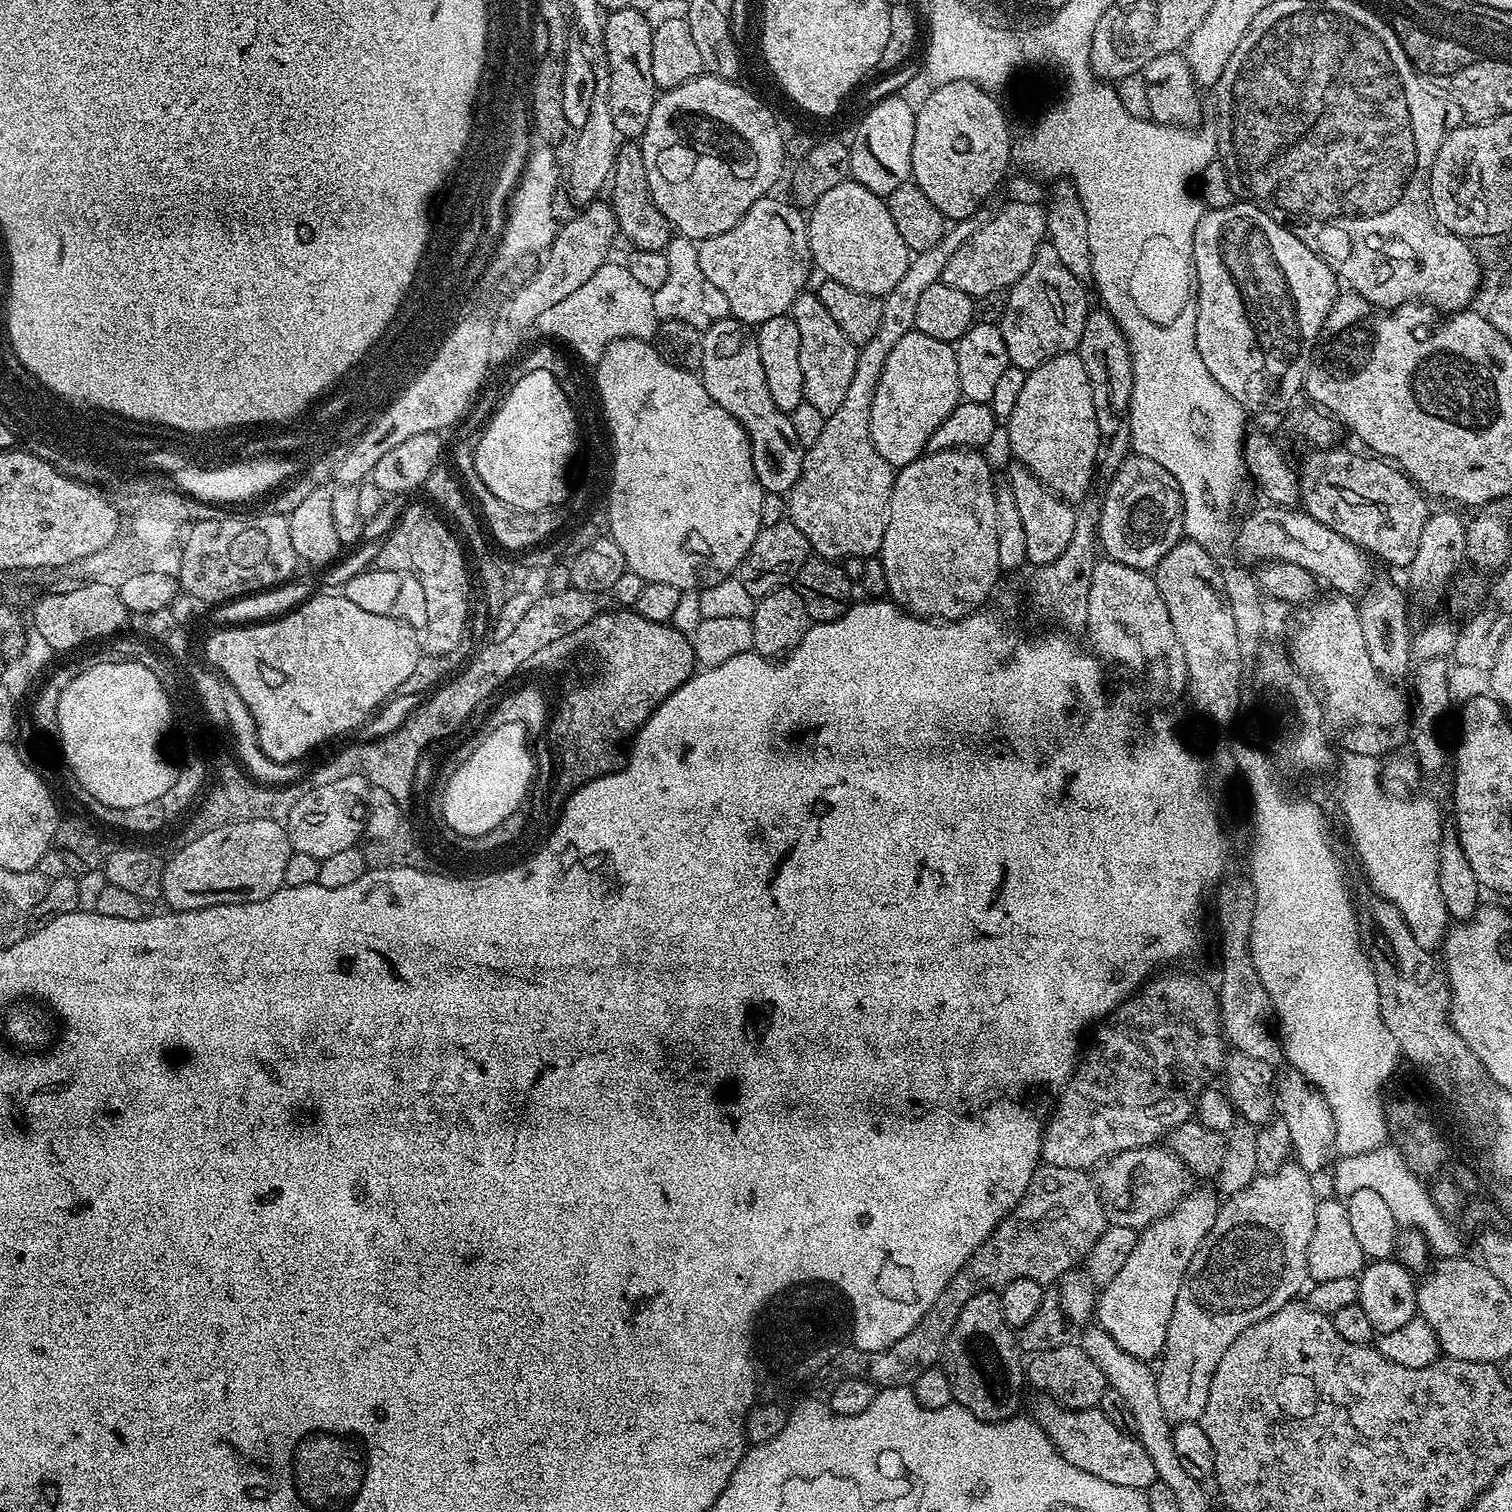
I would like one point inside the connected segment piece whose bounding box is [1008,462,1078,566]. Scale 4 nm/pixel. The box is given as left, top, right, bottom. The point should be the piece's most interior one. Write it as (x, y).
(1049, 522)

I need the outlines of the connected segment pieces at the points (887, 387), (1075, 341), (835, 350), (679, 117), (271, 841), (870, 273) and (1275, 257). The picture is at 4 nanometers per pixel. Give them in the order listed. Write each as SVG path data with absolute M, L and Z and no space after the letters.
M910 331L886 358L870 410L870 434L878 454L894 470L925 455L928 440L961 403L956 349L947 340Z
M1052 243L1041 244L1034 254L1034 262L1030 262L1030 270L1026 270L1026 274L1022 274L1022 278L1018 278L1018 282L1012 285L1007 293L1004 315L998 321L1012 366L1031 370L1063 352L1076 352L1080 348L1084 323L1090 311L1084 288L1082 281L1074 278L1070 270L1066 270L1062 258L1058 258L1058 250L1054 250Z
M805 290L796 297L790 309L790 315L794 326L798 326L798 338L800 339L800 353L798 354L798 362L802 362L802 382L804 383L804 398L807 407L812 407L814 411L820 415L820 418L827 418L830 414L834 414L834 410L838 410L838 406L842 406L842 398L846 398L846 390L850 387L850 378L854 378L854 366L856 365L857 345L850 342L850 338L846 338L846 334L842 334L842 330L838 330L838 322L836 317L830 314L830 310L825 306L823 299L818 295L811 296L811 291Z
M713 74L661 91L638 143L652 201L679 235L689 236L697 242L733 228L754 202L773 191L772 187L786 165L784 136L776 125L775 114L754 93L747 92L740 82Z
M242 820L216 827L173 853L163 863L161 895L173 911L188 911L269 897L283 887L292 844L287 827L279 820Z
M843 180L834 186L834 190L826 190L826 194L822 194L822 198L818 198L818 202L812 205L807 221L808 245L812 251L813 265L817 269L820 267L832 284L840 284L867 296L883 298L887 292L894 290L894 286L898 286L898 278L906 274L910 253L906 242L902 242L902 234L898 234L898 226L894 226L894 218L890 218L885 197L866 190L866 186L855 180Z
M1265 211L1260 213L1260 216L1263 215L1264 220L1268 220L1268 228L1260 228L1260 240L1268 244L1268 256L1272 256L1272 268L1276 268L1280 284L1284 284L1284 296L1288 296L1288 308L1292 308L1292 324L1324 325L1340 294L1336 280L1337 273L1327 261L1310 250L1288 228L1282 227Z

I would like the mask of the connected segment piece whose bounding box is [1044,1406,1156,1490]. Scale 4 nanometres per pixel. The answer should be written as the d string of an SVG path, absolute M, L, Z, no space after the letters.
M1056 1406L1056 1409L1050 1414L1051 1418L1044 1422L1045 1432L1066 1461L1092 1474L1095 1479L1146 1490L1156 1480L1156 1471L1153 1462L1150 1461L1150 1456L1138 1440L1131 1435L1126 1436L1101 1410L1099 1407L1094 1407L1084 1410L1065 1409L1063 1411L1061 1407Z

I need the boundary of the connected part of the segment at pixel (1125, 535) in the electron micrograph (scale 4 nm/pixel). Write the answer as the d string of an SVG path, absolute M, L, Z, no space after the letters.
M1132 454L1121 464L1124 465L1117 470L1116 481L1109 486L1100 508L1098 544L1107 559L1152 570L1185 535L1184 498L1176 480L1158 462Z

